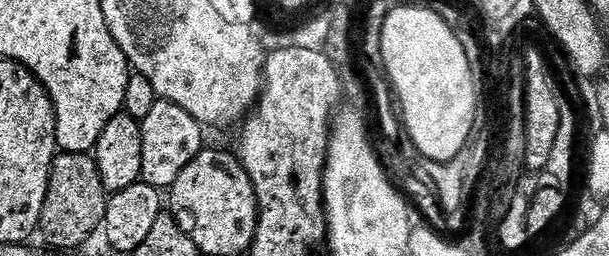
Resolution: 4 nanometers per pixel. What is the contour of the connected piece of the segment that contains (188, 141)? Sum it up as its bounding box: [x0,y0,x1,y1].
[140,98,204,190]

